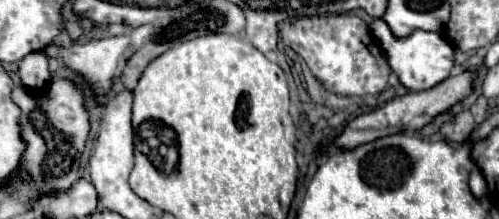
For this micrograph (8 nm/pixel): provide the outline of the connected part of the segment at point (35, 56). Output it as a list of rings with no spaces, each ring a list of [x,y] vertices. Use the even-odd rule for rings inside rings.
[[[39,51],[39,53],[29,53],[27,57],[23,57],[19,61],[19,77],[25,87],[33,91],[41,91],[51,77],[45,53]]]

